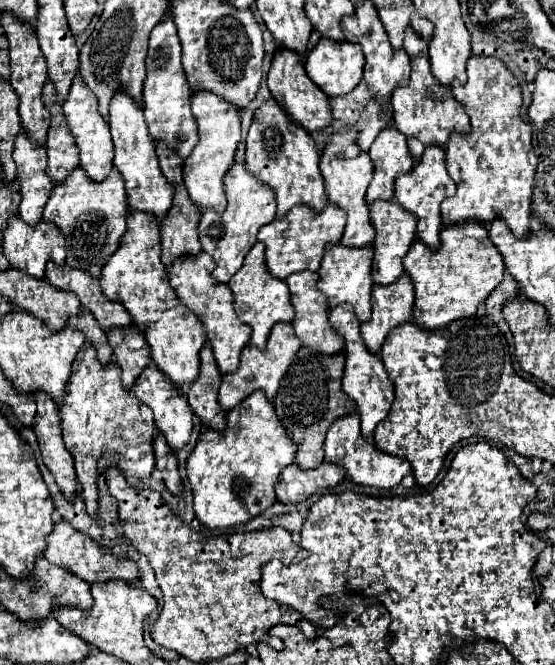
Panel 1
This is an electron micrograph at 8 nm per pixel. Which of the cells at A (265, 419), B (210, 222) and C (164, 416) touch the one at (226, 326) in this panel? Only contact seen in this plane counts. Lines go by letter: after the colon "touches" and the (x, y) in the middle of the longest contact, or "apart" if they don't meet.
A: apart
B: touches (213, 269)
C: apart

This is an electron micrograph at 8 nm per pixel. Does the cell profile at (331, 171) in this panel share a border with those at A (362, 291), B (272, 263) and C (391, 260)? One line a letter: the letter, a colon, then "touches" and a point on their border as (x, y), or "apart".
A: touches (353, 248)
B: touches (344, 216)
C: touches (372, 225)

